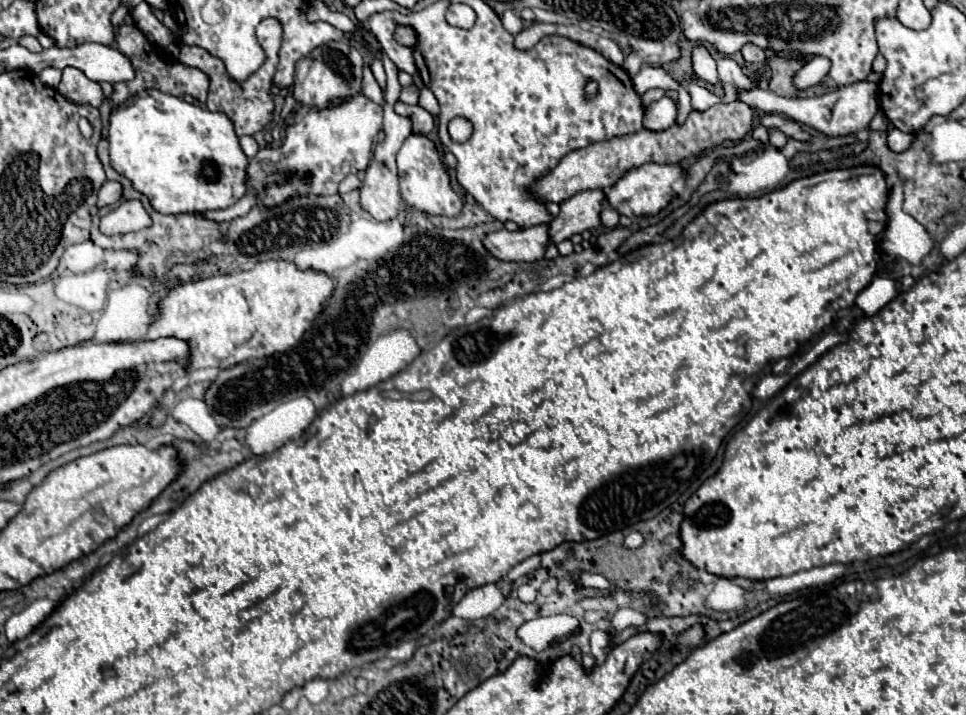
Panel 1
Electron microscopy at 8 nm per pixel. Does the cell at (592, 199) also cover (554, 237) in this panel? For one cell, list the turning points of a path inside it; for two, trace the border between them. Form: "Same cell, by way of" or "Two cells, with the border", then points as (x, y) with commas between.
Same cell, by way of (579, 225)

